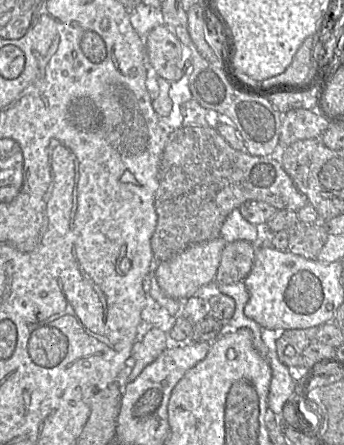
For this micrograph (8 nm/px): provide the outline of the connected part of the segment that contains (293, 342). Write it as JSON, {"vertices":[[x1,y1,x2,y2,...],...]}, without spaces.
{"vertices":[[319,326,304,329,288,329,276,341,279,361,290,370,303,367,303,351,315,339]]}

